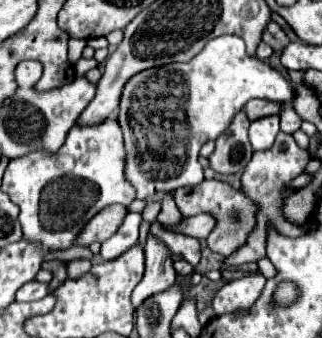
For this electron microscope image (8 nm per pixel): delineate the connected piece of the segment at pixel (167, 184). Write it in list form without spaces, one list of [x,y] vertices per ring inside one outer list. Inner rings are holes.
[[[237,35],[215,37],[189,63],[169,63],[165,67],[153,67],[137,73],[137,77],[125,85],[119,105],[119,121],[129,153],[127,173],[129,181],[133,181],[137,189],[137,199],[149,199],[161,191],[167,193],[185,185],[199,185],[205,179],[203,167],[197,161],[201,145],[209,139],[217,139],[249,99],[267,99],[279,105],[289,105],[295,101],[295,95],[295,85],[269,63],[257,59],[255,55],[247,55],[245,41]]]

